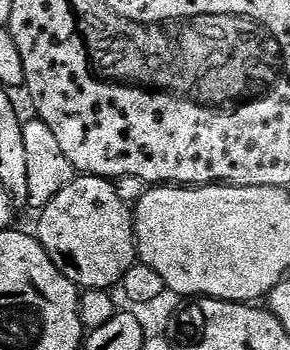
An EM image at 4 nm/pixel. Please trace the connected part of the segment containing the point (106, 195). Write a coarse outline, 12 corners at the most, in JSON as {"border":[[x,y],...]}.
{"border":[[80,175],[34,234],[81,289],[137,262],[134,211],[115,182]]}

